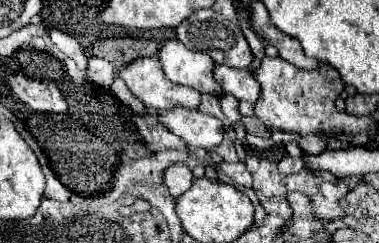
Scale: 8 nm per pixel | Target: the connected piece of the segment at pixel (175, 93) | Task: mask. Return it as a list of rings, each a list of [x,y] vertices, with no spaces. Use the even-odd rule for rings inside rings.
[[[140,57],[140,61],[116,69],[114,75],[126,81],[132,95],[147,109],[172,109],[176,105],[198,109],[200,105],[200,93],[196,93],[196,89],[176,85],[164,77],[158,57]]]

